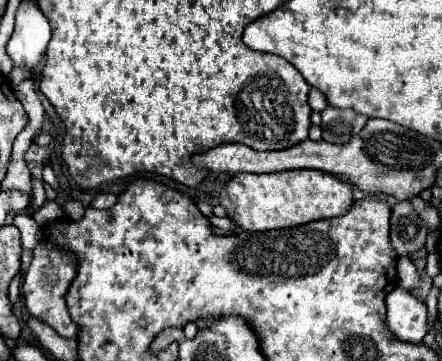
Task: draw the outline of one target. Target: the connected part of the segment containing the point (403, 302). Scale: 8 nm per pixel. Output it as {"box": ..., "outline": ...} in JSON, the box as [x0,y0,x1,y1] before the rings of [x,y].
{"box":[386,287,426,343],"outline":[[[396,287],[386,297],[386,325],[406,343],[420,343],[426,335],[426,305],[402,287]]]}

